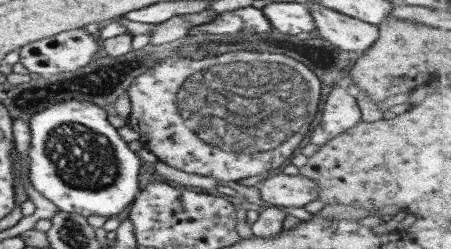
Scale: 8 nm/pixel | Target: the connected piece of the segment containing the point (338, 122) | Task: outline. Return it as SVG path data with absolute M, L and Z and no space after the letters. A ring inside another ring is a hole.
M347 83L334 85L321 115L321 123L311 133L311 144L323 146L362 121L355 92Z

